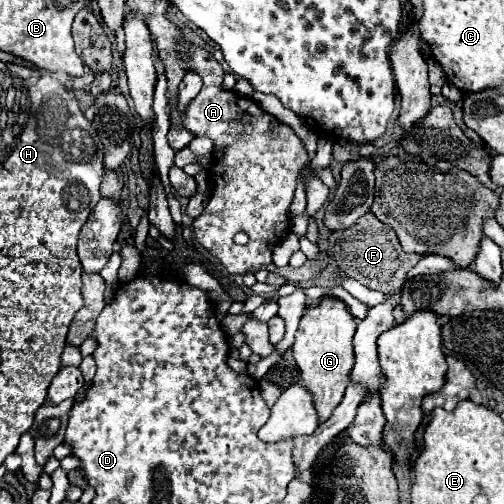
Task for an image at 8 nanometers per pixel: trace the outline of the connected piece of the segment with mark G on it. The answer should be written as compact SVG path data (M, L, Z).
M324 296L318 306L306 306L300 326L296 330L296 342L292 346L294 360L300 368L302 384L314 396L320 422L324 422L340 404L344 390L348 386L348 374L354 366L354 330L356 318L350 314L350 308L334 296Z

